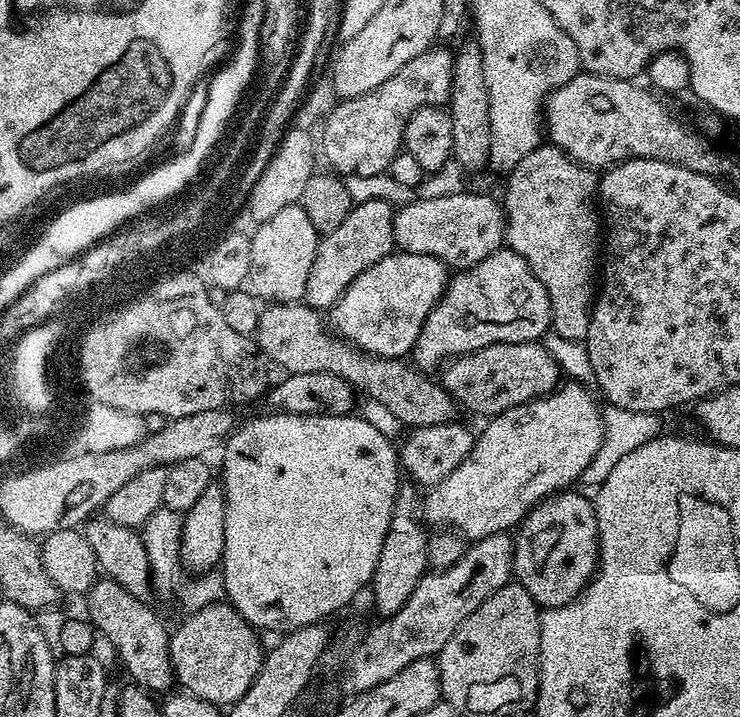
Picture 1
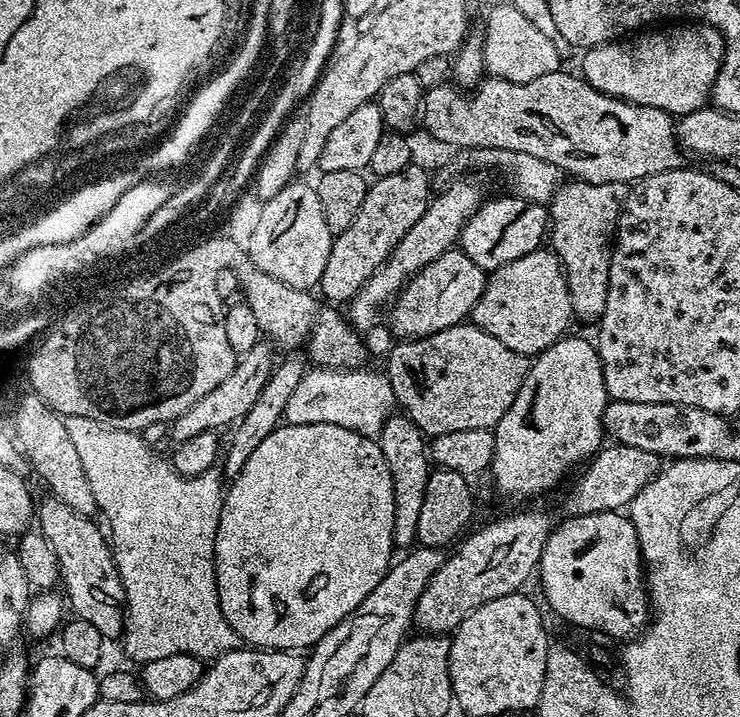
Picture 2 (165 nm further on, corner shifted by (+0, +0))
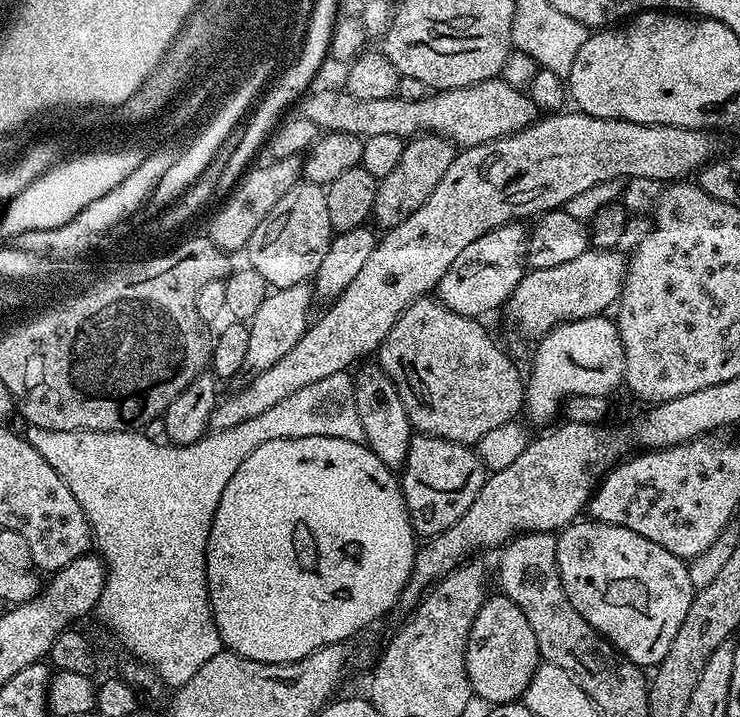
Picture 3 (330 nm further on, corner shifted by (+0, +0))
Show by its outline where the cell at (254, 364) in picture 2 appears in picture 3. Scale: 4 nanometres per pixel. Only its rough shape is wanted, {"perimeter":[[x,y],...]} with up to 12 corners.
{"perimeter":[[308,284],[267,293],[247,321],[243,375],[286,358],[313,323]]}

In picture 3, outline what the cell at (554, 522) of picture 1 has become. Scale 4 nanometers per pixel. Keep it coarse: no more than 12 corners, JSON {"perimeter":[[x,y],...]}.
{"perimeter":[[591,518],[556,536],[568,601],[627,660],[660,664],[689,565]]}

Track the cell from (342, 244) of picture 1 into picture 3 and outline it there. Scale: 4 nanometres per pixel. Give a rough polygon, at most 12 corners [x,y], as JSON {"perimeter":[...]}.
{"perimeter":[[417,134],[376,185],[372,216],[397,227],[434,193],[458,153]]}

